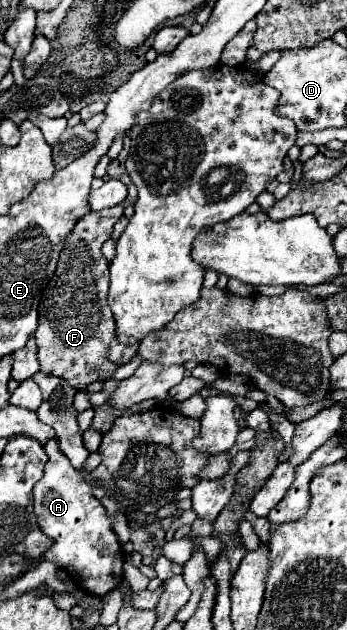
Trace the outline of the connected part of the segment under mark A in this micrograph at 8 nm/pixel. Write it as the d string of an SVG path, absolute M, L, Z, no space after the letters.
M58 439L46 441L44 451L48 463L44 465L44 477L34 485L34 513L40 529L56 541L54 547L46 551L44 559L54 561L60 569L68 571L76 587L102 597L122 583L122 545L112 531L112 523L106 517L102 503L92 495L92 485L58 449Z

